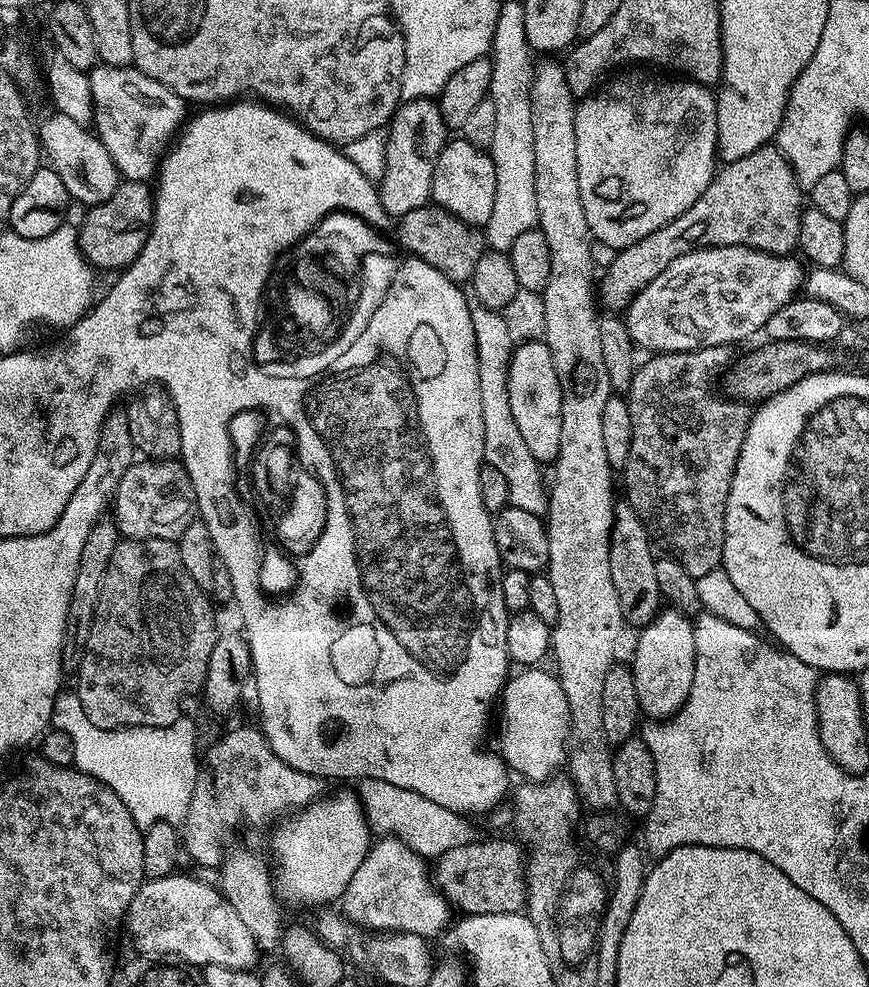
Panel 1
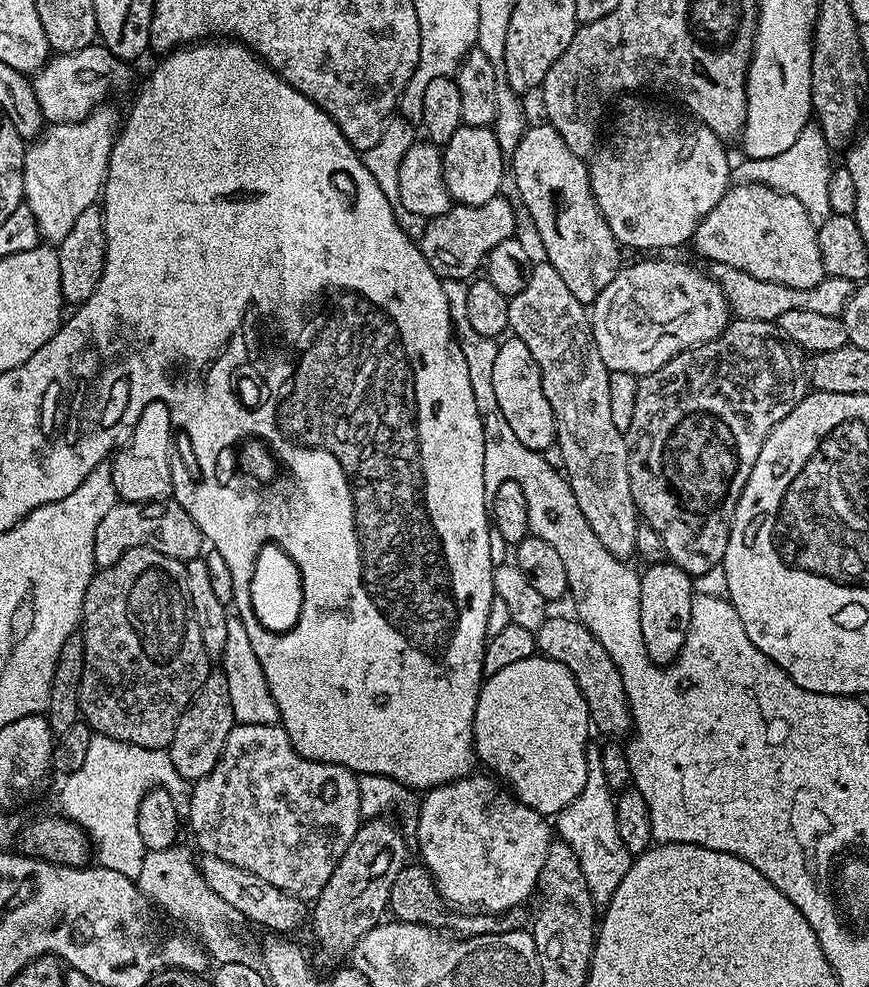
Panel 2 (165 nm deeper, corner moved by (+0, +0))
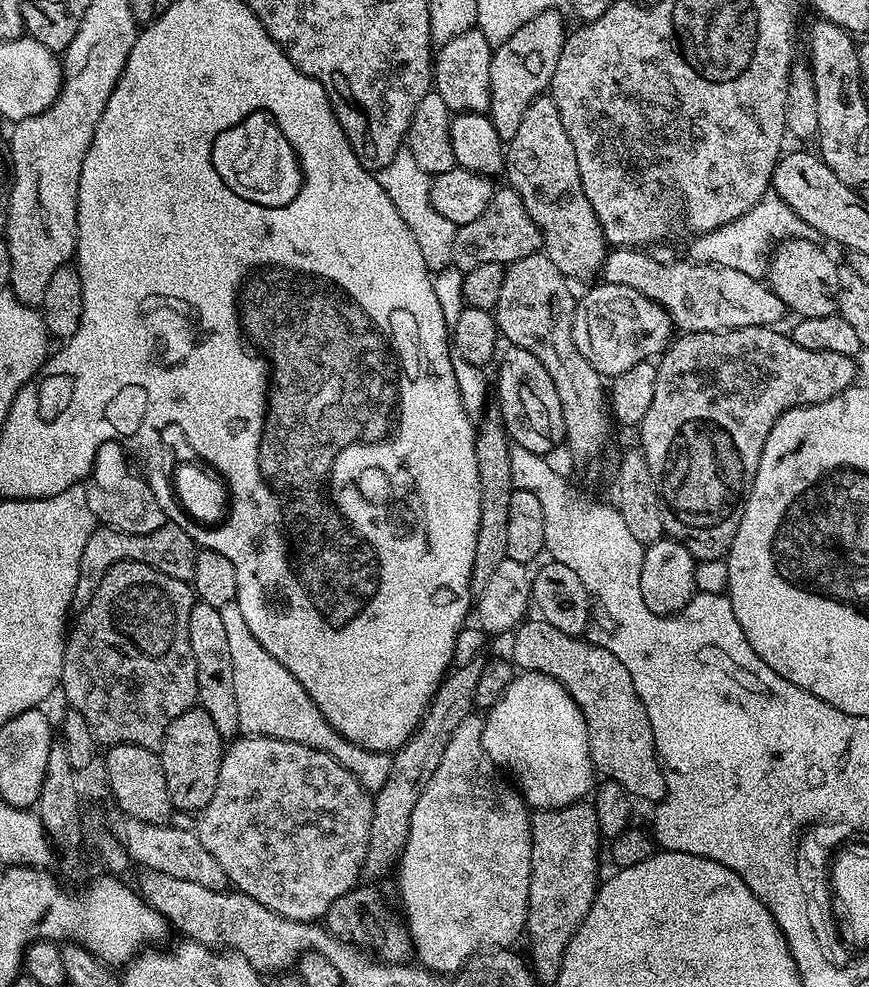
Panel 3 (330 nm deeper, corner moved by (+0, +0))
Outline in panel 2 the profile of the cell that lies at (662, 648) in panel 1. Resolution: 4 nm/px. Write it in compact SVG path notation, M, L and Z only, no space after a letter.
M649 564L640 572L640 625L646 654L656 664L670 664L682 650L690 630L694 580L677 564Z

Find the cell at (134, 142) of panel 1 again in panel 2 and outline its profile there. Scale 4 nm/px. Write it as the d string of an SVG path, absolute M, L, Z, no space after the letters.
M97 42L77 52L56 54L35 73L31 81L38 106L48 124L69 124L86 118L111 92L120 92L132 80L132 72L125 61L119 60L104 45Z

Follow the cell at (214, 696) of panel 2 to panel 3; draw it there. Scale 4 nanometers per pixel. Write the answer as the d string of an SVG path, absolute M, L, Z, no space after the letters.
M193 706L178 714L164 735L159 746L162 774L166 774L166 790L170 790L172 807L177 813L198 814L214 798L218 786L218 770L222 766L225 741L218 734L210 714L199 706Z

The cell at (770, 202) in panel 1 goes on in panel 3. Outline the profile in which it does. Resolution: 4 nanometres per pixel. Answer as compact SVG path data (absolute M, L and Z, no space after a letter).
M783 240L776 244L767 262L766 283L778 298L782 298L785 309L789 313L797 312L800 318L826 318L838 312L838 264L832 261L828 252L823 252L821 245L808 240Z

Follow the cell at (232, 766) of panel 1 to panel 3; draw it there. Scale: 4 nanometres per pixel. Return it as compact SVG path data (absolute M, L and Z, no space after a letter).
M244 734L233 739L225 747L222 766L218 770L218 786L214 790L214 798L210 798L210 802L206 802L204 809L195 817L194 831L202 842L202 846L206 846L206 850L210 850L210 854L218 862L218 866L222 866L229 885L235 891L254 898L254 902L262 902L262 906L266 906L266 910L274 910L276 914L282 914L291 920L316 922L328 913L330 906L334 906L334 902L338 902L338 898L342 898L342 894L346 894L351 888L355 888L361 883L360 876L362 877L364 872L364 859L368 853L372 801L373 797L357 782L354 774L350 774L350 770L346 770L346 766L342 766L334 758L330 758L330 754L326 754L322 750L314 750L310 746L302 746L298 742Z

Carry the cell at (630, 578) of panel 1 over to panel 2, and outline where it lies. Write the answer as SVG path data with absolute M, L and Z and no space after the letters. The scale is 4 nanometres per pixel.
M548 261L532 267L526 286L508 301L508 327L515 339L526 342L542 374L542 394L550 402L556 423L556 444L562 448L563 473L598 542L620 560L635 553L634 537L642 523L630 494L628 441L610 415L610 378L594 342L589 309L566 287Z

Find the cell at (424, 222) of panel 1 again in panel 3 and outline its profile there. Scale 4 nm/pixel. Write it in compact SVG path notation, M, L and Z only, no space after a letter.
M510 186L497 187L490 202L474 222L466 222L457 227L454 234L454 254L452 262L461 272L474 270L486 262L510 265L520 258L529 257L544 247L540 228L534 226L534 218L526 210L522 198Z

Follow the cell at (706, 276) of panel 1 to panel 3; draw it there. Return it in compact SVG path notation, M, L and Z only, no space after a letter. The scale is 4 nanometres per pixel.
M603 282L597 284L597 288L579 297L572 319L574 346L582 350L582 358L586 358L586 362L590 362L590 366L594 366L594 370L598 370L601 376L611 378L630 370L630 366L638 366L638 362L659 357L674 336L674 325L668 311L661 304L655 304L650 298L638 294L638 290L630 286L614 286Z

